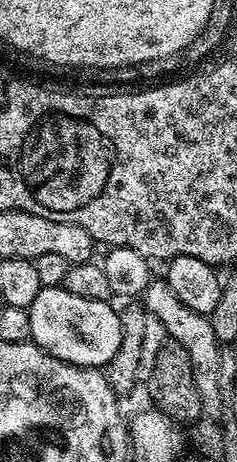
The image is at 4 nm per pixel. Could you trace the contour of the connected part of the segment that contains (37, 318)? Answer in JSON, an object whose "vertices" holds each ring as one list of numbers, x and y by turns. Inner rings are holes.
{"vertices":[[42,286,28,308,32,342,69,365,102,368,114,357,122,339,121,317,113,307,110,302,71,295,64,286]]}

